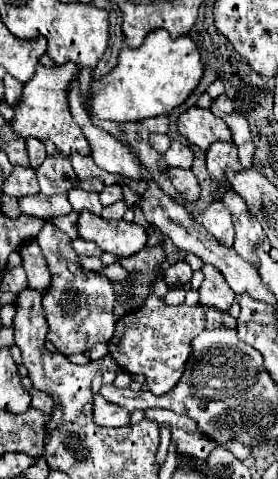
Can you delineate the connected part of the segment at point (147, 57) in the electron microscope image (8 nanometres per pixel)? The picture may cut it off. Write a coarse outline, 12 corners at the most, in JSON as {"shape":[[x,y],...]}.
{"shape":[[153,31],[91,83],[91,117],[123,123],[187,101],[203,71],[189,35]]}

